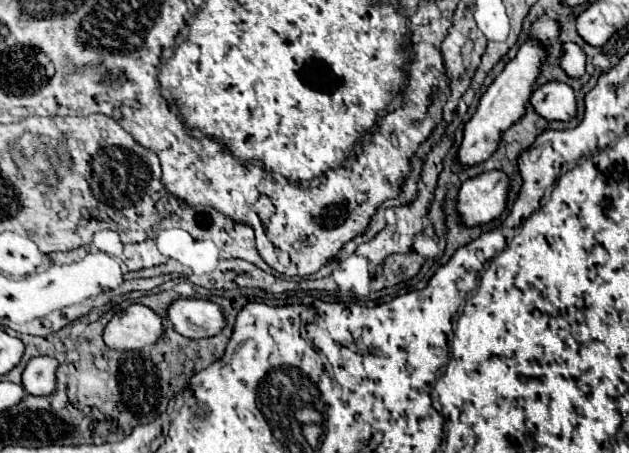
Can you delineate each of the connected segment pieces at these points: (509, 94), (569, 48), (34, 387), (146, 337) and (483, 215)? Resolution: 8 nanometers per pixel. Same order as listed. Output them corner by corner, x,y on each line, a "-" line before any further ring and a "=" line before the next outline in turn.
544,15
542,19
538,19
532,25
530,39
520,47
518,55
494,79
494,83
482,95
476,113
464,125
462,145
460,145
458,153
456,153
456,165
460,169
466,169
466,167
472,167
472,165
478,165
478,163
486,161
496,151
496,147
500,143
500,133
506,131
512,123
516,123
524,115
526,101
528,101
530,93
534,91
534,81
536,81
538,73
540,73
540,61
546,55
546,51
540,47
540,43
548,41
548,39
556,39
556,37
558,37
558,21
556,19
=
564,43
562,45
562,55
560,55
560,67
568,77
582,77
586,71
586,57
582,49
576,43
=
32,357
22,373
22,387
30,395
50,395
56,387
58,361
52,357
=
130,305
104,327
104,343
116,351
136,351
154,345
162,333
162,319
146,305
=
488,171
462,183
456,199
460,225
478,227
500,217
506,209
508,177
502,171

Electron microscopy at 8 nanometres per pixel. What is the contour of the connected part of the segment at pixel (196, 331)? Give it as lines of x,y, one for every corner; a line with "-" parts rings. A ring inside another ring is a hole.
176,299
166,311
174,331
190,339
212,337
220,333
226,323
222,309
208,299

